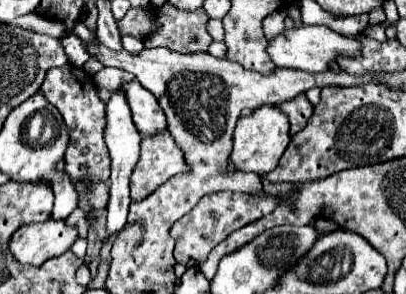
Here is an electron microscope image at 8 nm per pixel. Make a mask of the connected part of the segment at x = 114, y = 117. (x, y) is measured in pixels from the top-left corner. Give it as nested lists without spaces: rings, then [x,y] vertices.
[[[114,90],[110,94],[110,100],[106,102],[106,128],[104,128],[104,142],[108,146],[110,158],[112,158],[112,176],[110,176],[110,204],[108,204],[108,230],[120,232],[126,224],[128,216],[128,206],[130,206],[130,176],[134,172],[134,166],[140,158],[140,132],[136,130],[132,122],[132,112],[126,100],[126,92]]]

